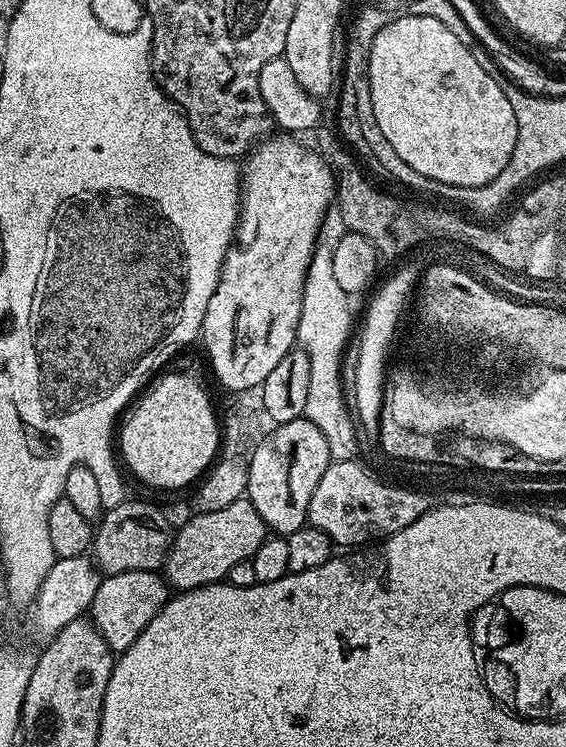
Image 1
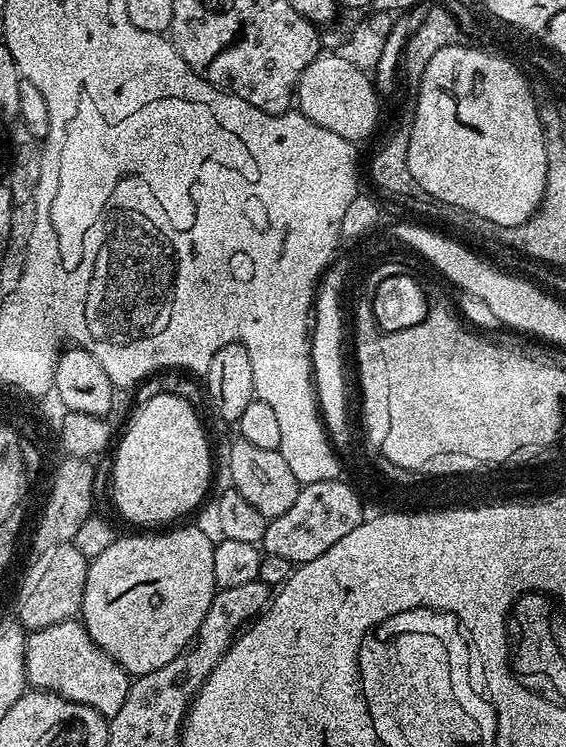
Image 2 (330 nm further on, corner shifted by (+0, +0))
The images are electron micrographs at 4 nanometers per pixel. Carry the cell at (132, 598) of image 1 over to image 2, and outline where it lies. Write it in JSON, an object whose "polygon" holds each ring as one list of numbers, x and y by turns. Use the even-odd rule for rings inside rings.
{"polygon":[[76,618,28,632,24,642,24,669,33,689,53,692,70,702,90,706,105,718,118,714,122,702,126,702,130,683,128,673,92,641,83,623]]}

